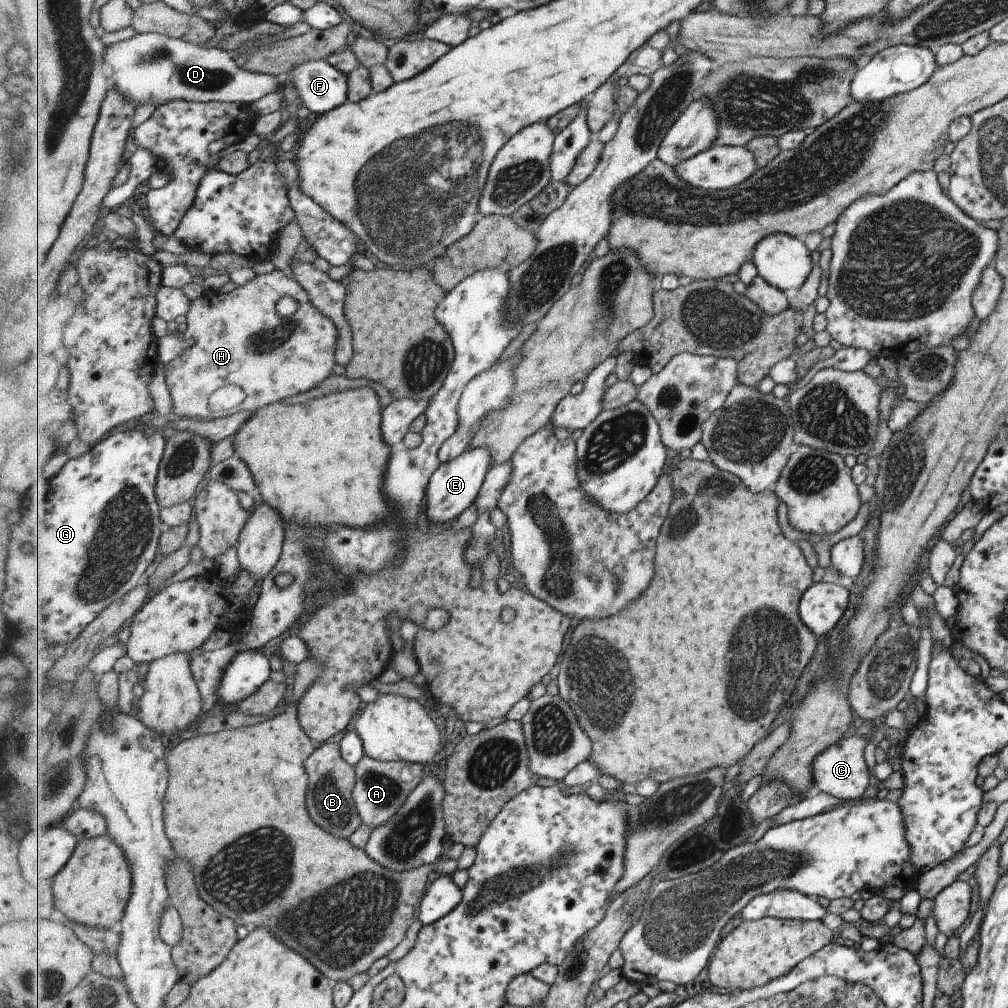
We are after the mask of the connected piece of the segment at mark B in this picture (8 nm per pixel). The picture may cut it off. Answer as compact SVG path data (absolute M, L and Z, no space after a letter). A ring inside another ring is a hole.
M322 743L307 759L307 774L311 778L311 794L307 796L311 816L319 826L329 830L335 836L349 838L364 820L354 801L354 788L358 782L356 767L343 758L340 743Z

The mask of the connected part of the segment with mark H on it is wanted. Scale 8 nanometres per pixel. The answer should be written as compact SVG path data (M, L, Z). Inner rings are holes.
M279 270L257 275L228 293L207 291L192 301L185 324L183 339L193 340L193 345L165 366L172 410L179 416L213 420L245 411L259 411L279 400L287 402L291 396L315 388L333 374L339 338L337 325L311 302L309 294L296 278L289 278ZM283 296L292 297L299 308L287 318L279 316L275 308L277 300Z

